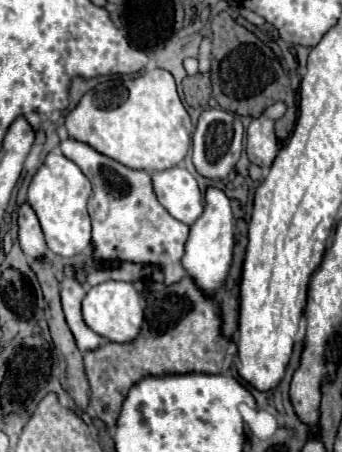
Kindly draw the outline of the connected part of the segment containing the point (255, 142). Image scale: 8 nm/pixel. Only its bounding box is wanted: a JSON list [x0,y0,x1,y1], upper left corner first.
[247,111,279,169]

